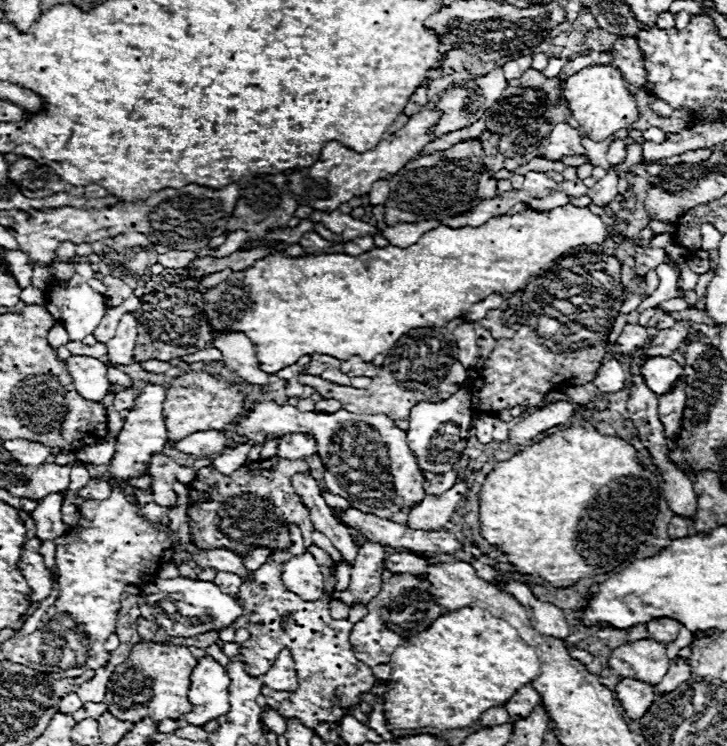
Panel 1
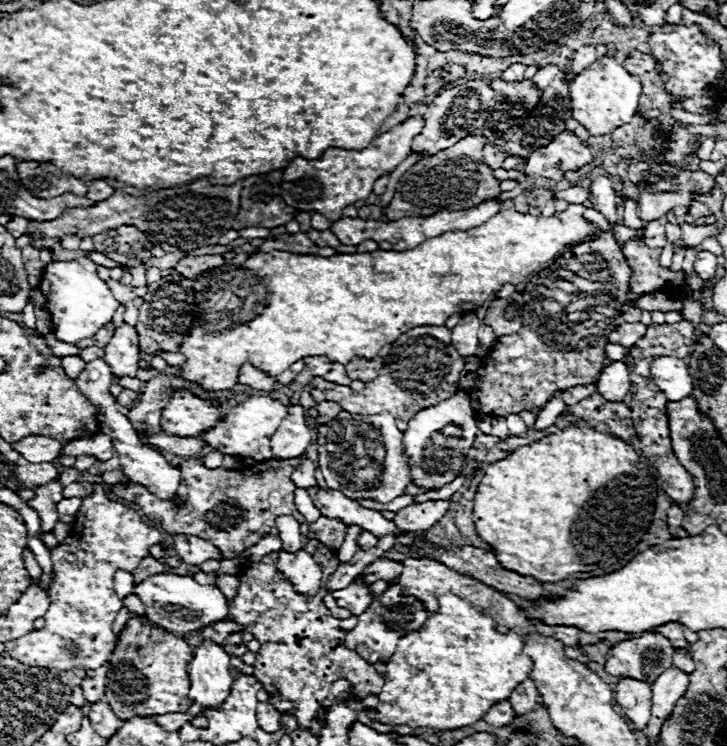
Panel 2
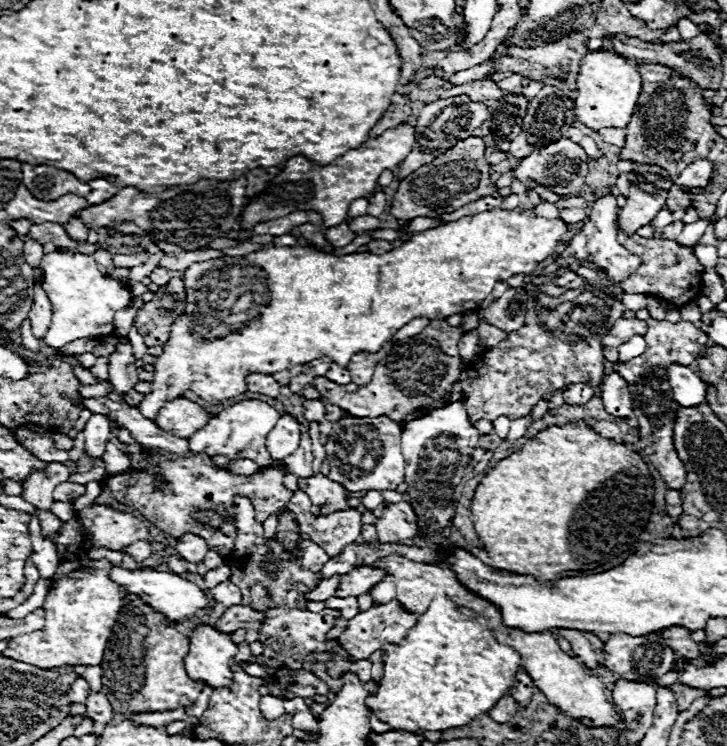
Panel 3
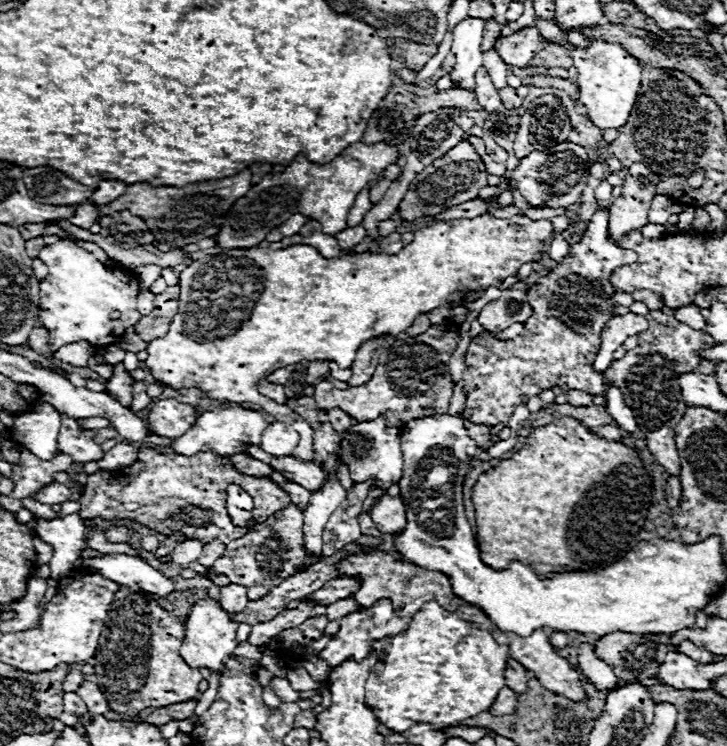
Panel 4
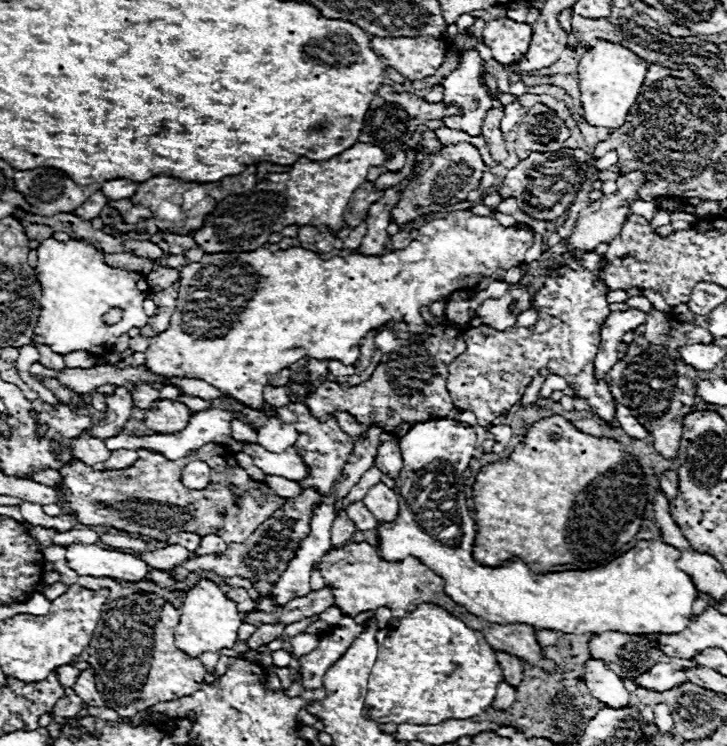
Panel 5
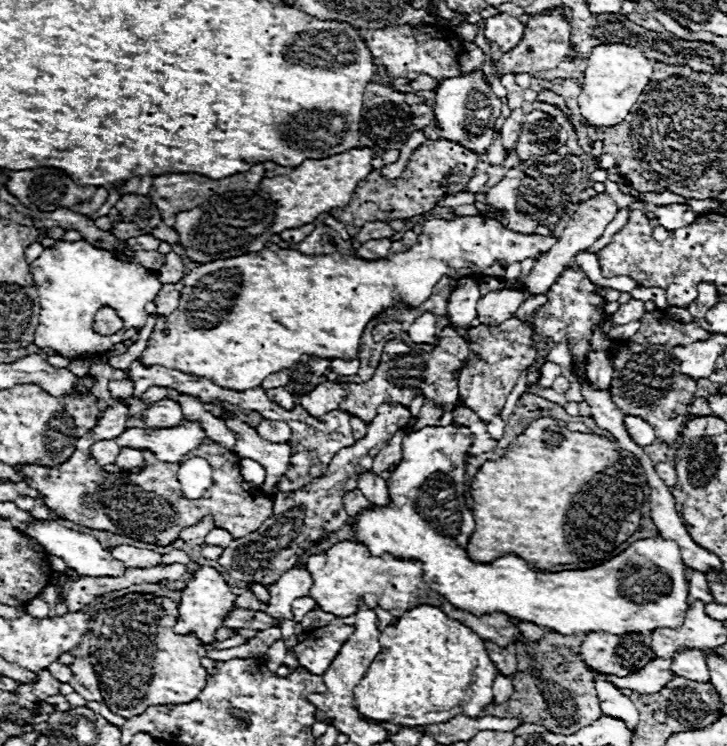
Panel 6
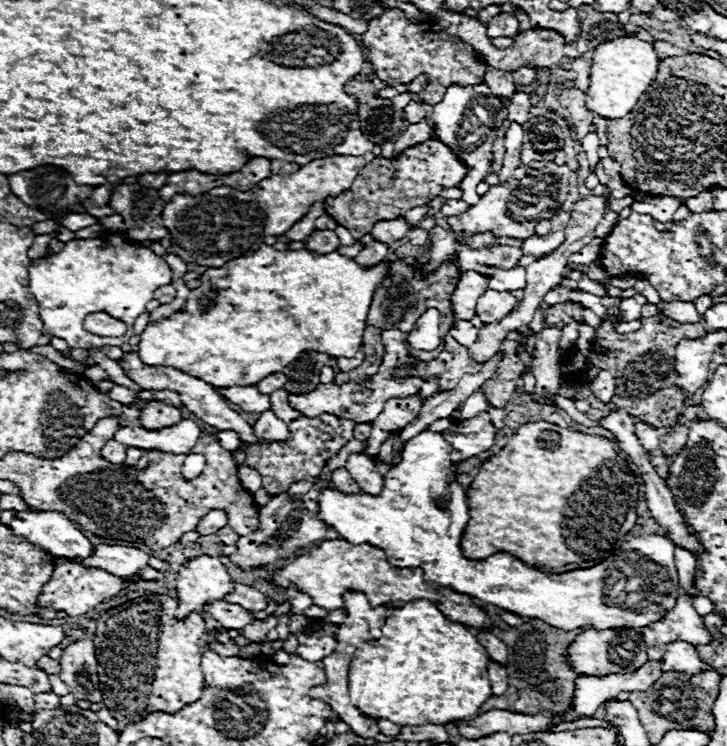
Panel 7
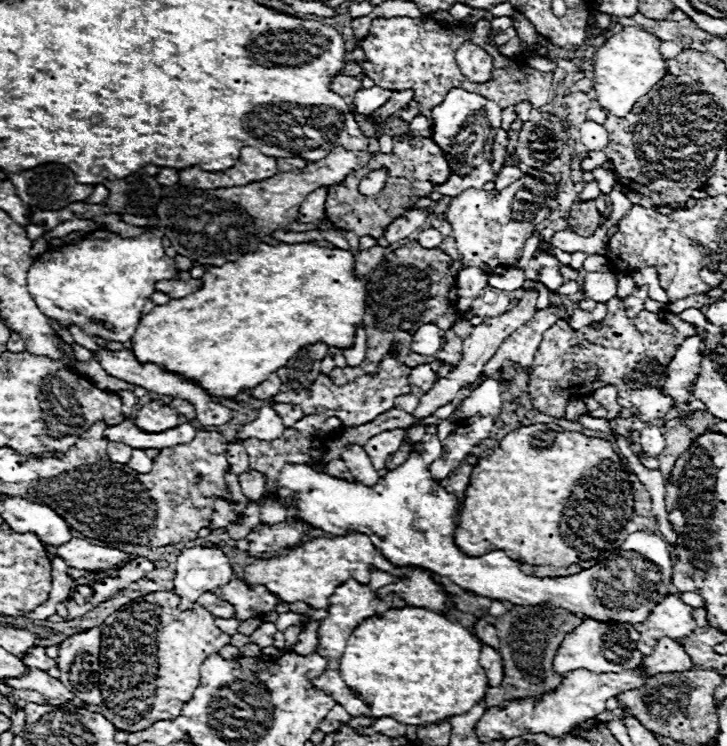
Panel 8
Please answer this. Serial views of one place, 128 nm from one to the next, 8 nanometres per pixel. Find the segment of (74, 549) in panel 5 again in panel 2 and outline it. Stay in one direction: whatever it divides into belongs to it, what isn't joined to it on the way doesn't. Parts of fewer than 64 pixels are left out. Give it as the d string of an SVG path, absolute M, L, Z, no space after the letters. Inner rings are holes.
M154 574L138 584L140 600L146 606L146 618L170 634L186 634L202 630L210 624L226 620L230 614L226 596L216 586L202 586L190 576L178 574Z

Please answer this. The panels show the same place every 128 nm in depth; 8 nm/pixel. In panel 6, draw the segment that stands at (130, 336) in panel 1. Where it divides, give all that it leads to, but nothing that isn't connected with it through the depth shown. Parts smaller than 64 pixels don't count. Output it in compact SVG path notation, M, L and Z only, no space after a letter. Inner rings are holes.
M118 400L116 404L108 406L102 412L98 424L76 442L74 454L64 464L56 468L18 466L18 470L26 474L28 486L44 494L44 504L50 510L54 510L58 516L92 530L108 530L112 534L130 536L158 546L172 544L178 538L180 530L188 526L196 526L204 516L212 516L214 526L224 528L226 532L230 532L232 538L244 538L246 534L260 528L260 524L266 518L272 516L274 502L260 488L254 490L254 486L242 478L238 468L240 458L212 440L204 440L200 448L194 448L182 458L182 462L194 456L210 460L212 486L196 500L186 498L178 484L176 472L180 464L160 462L149 450L142 450L145 466L139 473L106 472L100 464L92 460L88 448L96 440L120 436L126 430L126 420L128 420L128 406L124 404L124 400Z

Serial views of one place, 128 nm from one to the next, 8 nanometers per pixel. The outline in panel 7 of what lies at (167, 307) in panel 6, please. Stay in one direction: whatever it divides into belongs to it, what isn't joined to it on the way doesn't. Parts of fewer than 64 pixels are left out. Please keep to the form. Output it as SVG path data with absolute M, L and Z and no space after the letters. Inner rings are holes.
M166 284L164 288L158 288L156 290L156 296L154 296L160 304L170 304L174 298L176 298L176 290L172 284Z

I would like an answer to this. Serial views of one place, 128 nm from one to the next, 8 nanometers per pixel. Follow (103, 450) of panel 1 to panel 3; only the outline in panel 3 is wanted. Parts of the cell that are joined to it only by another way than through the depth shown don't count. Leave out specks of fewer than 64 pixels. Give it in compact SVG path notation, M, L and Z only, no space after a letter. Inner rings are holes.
M29 426L16 431L16 440L20 440L20 444L24 444L28 450L32 450L44 462L66 462L68 452L52 448L54 433L52 430L46 432L36 426ZM106 442L106 450L104 450L104 456L102 460L106 462L106 470L110 474L116 474L116 472L124 472L128 468L128 454L124 454L120 448L116 448L116 444L112 442Z

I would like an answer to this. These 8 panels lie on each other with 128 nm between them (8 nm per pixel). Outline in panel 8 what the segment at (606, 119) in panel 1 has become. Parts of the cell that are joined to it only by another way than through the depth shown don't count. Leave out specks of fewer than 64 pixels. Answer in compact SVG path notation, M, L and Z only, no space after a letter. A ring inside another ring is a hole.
M624 26L622 32L610 36L594 54L594 90L596 90L596 102L600 108L604 108L608 114L624 118L634 102L648 94L652 86L666 76L666 64L664 58L658 52L660 38L656 38L650 32Z

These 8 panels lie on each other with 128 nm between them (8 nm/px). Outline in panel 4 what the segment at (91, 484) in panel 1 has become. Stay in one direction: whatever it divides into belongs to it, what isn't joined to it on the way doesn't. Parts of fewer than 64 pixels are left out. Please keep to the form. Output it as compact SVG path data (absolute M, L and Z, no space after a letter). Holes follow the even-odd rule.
M54 482L54 484L48 484L48 488L42 488L40 492L36 492L34 500L54 506L54 504L62 504L62 502L70 500L70 496L72 496L72 490L68 486Z

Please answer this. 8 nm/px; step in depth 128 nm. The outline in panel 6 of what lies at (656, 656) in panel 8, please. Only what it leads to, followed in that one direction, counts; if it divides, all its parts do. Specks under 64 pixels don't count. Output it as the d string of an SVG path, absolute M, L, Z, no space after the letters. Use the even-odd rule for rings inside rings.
M690 650L690 652L678 652L672 658L672 672L678 676L684 676L688 680L696 682L710 682L710 670L704 660L704 652Z

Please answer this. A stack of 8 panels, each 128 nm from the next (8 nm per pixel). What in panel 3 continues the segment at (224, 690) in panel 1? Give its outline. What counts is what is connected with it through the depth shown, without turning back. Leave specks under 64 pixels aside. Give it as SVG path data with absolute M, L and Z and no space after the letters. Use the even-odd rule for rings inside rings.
M202 624L192 632L190 650L184 658L186 672L192 680L200 680L212 688L224 688L232 684L230 664L238 646L230 640L230 634L218 632L212 624Z

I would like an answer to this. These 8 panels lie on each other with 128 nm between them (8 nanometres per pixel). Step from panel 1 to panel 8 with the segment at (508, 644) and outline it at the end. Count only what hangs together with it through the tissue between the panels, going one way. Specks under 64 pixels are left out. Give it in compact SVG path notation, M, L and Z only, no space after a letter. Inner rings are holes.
M418 606L392 608L378 618L364 620L364 624L352 632L340 658L340 674L348 688L368 704L374 718L390 716L400 724L428 726L464 714L484 698L488 678L480 666L480 650L482 644L476 636L472 636L462 624L446 620L442 614Z

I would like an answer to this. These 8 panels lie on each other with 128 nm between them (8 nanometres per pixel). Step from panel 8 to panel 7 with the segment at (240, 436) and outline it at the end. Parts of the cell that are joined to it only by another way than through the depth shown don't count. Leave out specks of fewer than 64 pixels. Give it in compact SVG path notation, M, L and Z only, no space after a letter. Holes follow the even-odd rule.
M270 410L260 414L258 422L254 424L254 432L256 432L256 436L260 436L264 440L278 440L278 442L282 442L290 436L290 430L288 430L286 422L276 418ZM220 430L220 432L216 432L216 438L218 438L218 440L220 440L220 444L224 444L224 448L228 448L230 452L232 452L232 450L236 450L236 448L238 448L238 444L240 444L238 434L236 434L236 432L232 432L232 430Z

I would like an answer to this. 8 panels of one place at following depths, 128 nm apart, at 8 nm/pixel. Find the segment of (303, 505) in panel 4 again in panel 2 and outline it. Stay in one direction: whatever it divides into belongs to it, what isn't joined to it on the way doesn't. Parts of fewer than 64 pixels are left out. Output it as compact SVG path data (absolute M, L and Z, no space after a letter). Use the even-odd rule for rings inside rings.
M320 516L314 524L310 524L310 532L314 532L318 536L318 540L324 546L328 546L330 550L338 550L342 546L346 530L348 530L348 526L344 522L330 520L324 516Z

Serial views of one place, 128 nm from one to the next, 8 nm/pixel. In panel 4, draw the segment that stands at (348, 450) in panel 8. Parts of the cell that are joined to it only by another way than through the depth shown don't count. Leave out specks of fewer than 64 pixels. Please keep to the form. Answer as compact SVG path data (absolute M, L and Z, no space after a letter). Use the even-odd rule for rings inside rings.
M382 496L380 502L372 506L370 516L382 534L400 534L406 528L406 506L400 498Z

